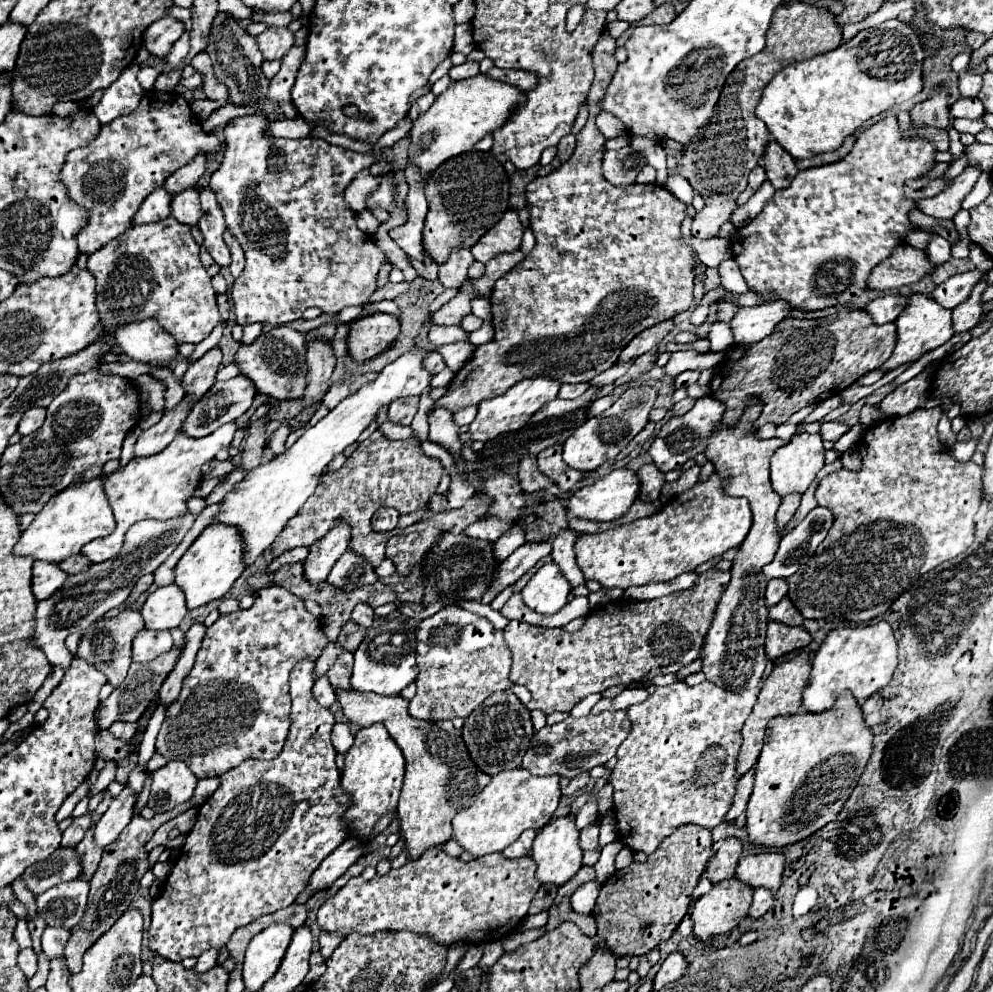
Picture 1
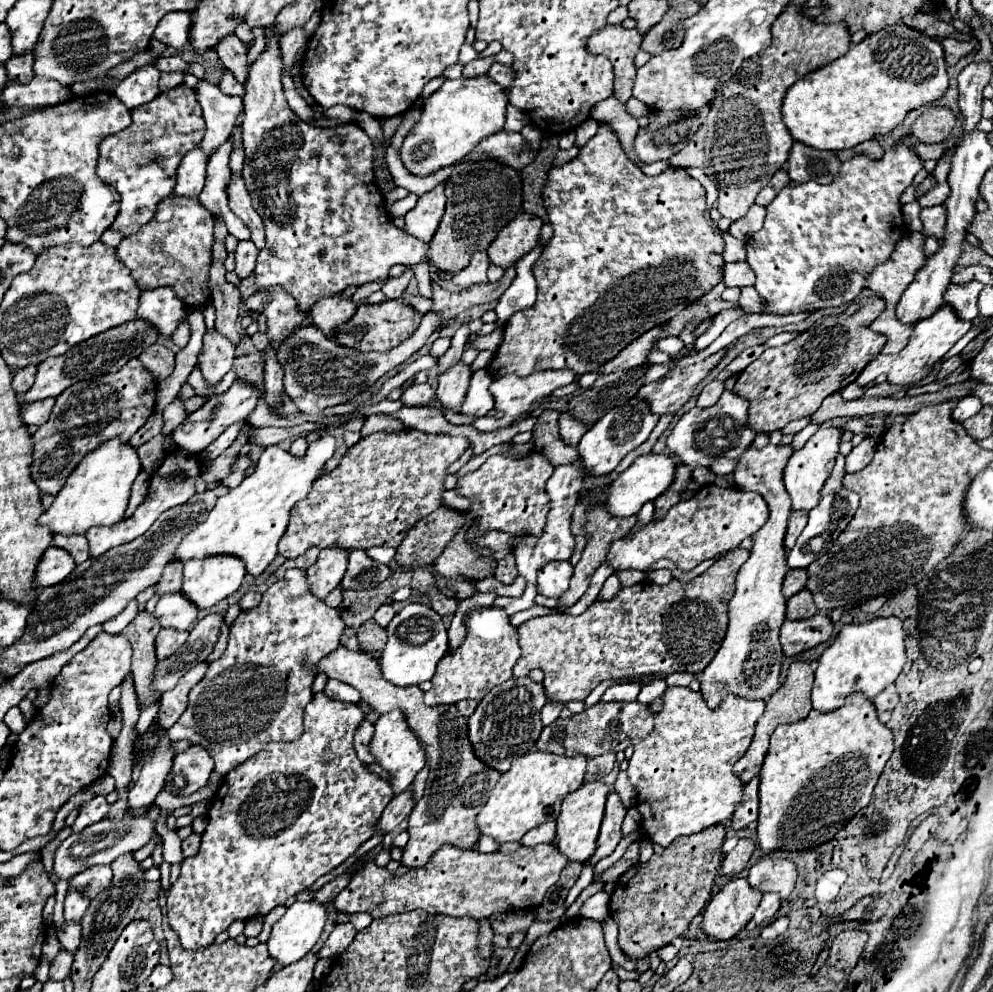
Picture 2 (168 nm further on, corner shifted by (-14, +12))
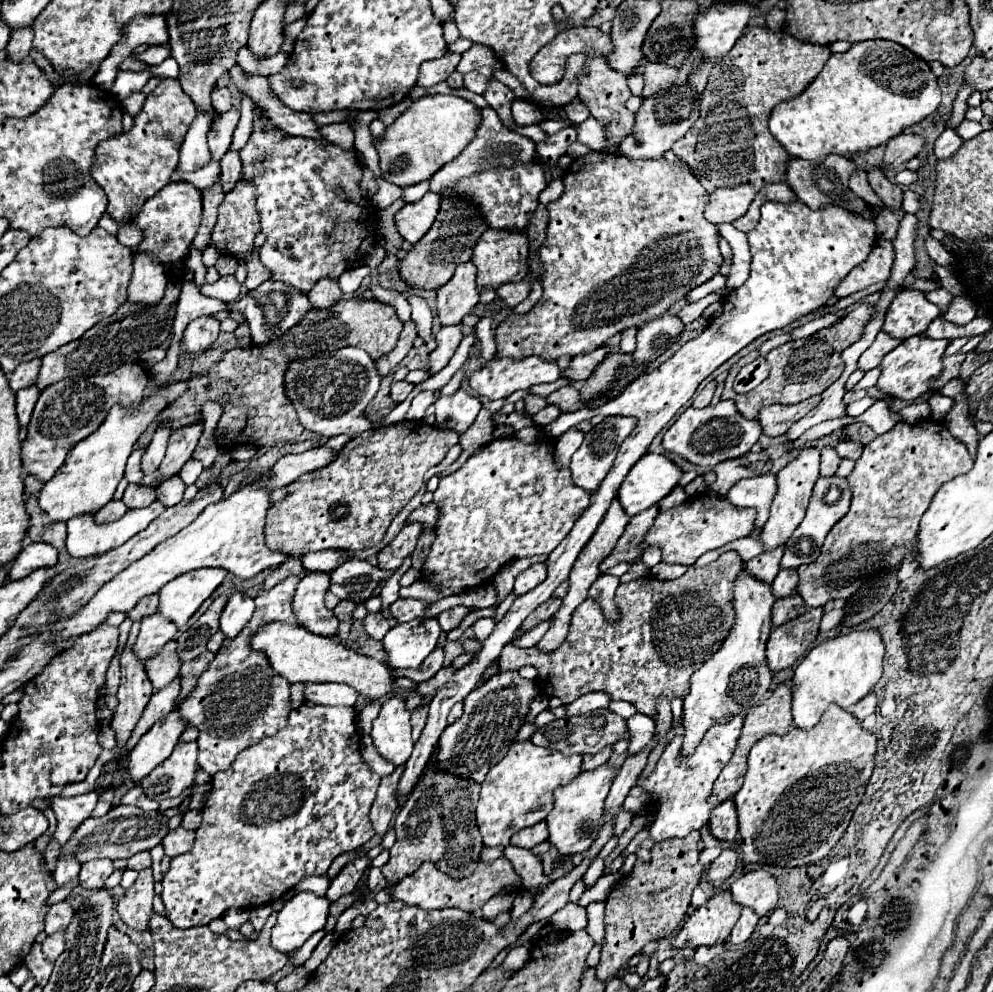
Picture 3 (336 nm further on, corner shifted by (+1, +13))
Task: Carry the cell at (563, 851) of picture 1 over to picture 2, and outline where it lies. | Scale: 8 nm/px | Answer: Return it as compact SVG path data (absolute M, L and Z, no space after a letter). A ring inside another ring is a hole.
M602 781L594 783L584 783L580 789L576 789L572 795L568 795L562 803L562 811L556 819L556 847L560 849L562 855L568 857L568 861L580 861L586 863L592 853L596 851L596 841L598 841L598 829L600 821L604 815L604 803L606 803L608 789Z

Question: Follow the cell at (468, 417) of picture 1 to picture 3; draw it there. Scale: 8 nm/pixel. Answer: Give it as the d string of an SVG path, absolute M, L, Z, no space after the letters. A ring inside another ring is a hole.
M457 390L453 396L439 396L435 402L435 426L453 430L457 434L465 434L469 426L475 422L481 410L479 398L467 394L465 390Z

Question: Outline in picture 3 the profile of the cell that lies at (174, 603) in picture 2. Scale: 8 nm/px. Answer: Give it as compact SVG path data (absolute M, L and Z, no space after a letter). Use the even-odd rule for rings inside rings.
M153 614L149 618L141 620L141 632L135 642L135 656L141 664L145 664L149 658L157 656L161 648L173 640L177 634L177 626L173 622L167 622L163 616Z

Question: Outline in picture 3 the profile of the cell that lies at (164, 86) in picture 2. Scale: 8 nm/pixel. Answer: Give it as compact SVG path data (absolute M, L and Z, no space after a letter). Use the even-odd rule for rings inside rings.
M137 92L137 94L129 96L129 98L123 102L123 108L127 110L127 114L131 114L131 116L137 116L137 112L143 108L143 102L145 102L145 96L143 96L143 92Z

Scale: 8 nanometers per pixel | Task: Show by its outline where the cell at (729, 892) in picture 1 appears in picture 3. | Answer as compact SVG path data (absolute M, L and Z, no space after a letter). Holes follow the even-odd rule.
M723 890L707 900L705 906L697 908L683 924L679 934L671 940L671 948L699 948L723 944L735 922L739 920L741 906L731 900L731 892Z

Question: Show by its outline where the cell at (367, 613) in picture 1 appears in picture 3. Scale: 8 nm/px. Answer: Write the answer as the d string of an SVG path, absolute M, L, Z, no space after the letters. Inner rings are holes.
M381 612L367 614L367 618L365 618L363 624L365 624L365 632L367 632L371 638L379 640L379 642L381 642L381 638L385 636L385 632L389 632L389 626L391 626L391 622L389 622Z

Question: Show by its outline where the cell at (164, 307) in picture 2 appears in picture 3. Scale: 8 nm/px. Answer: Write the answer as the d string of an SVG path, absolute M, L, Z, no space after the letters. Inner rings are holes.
M137 252L133 258L133 276L127 288L129 302L153 304L159 302L165 286L169 282L169 274L153 256L145 256L145 252Z

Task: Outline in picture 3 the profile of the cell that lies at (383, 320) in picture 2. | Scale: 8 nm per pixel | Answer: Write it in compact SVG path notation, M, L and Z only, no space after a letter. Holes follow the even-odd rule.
M341 298L327 310L309 310L289 332L275 336L269 346L233 348L225 352L217 364L187 382L187 390L159 414L159 424L167 420L171 432L189 424L201 424L203 404L209 400L221 402L221 398L227 396L227 404L215 428L215 440L221 450L231 452L243 444L259 448L291 442L301 436L305 428L285 396L285 372L289 364L305 356L315 356L317 352L331 352L345 346L361 348L377 360L395 348L401 330L403 322L397 318L395 308L379 300Z

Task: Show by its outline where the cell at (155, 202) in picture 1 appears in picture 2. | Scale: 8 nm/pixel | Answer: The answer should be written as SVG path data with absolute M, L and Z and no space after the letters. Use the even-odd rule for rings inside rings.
M194 149L192 153L188 153L188 157L182 159L180 169L176 171L176 185L174 185L176 197L200 195L200 189L204 185L204 175L206 175L206 163L208 163L208 155L204 155L198 149Z

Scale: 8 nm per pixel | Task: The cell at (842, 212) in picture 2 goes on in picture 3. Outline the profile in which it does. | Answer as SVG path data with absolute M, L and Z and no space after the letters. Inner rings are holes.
M765 202L761 206L761 220L757 228L753 228L749 234L749 244L751 244L751 274L747 282L741 288L735 288L729 292L727 302L723 302L723 314L717 320L709 320L707 328L683 344L669 360L665 360L659 368L651 370L649 374L639 376L633 384L627 386L627 390L617 398L605 404L605 408L597 408L597 414L607 414L607 416L633 416L637 418L635 430L625 438L625 444L621 446L613 468L609 470L607 478L599 486L599 490L591 496L591 506L583 512L583 516L575 522L573 532L549 554L547 568L549 576L543 584L533 588L531 592L515 598L511 610L503 616L503 620L495 626L491 636L483 642L481 654L461 670L453 674L453 680L441 688L441 692L435 694L431 706L429 706L429 720L421 732L421 738L415 742L413 754L407 760L405 774L399 780L397 796L405 798L411 790L413 784L417 784L419 776L425 770L425 764L429 762L441 732L447 728L447 714L449 710L465 700L469 692L475 690L477 682L481 680L481 672L499 658L501 648L515 636L519 630L521 622L543 602L547 602L555 588L567 580L573 562L577 560L581 548L589 542L593 532L597 530L597 524L605 516L607 508L613 502L613 496L617 488L621 486L623 478L627 472L637 464L637 460L647 452L651 440L659 434L659 430L679 412L681 406L685 406L687 400L695 394L697 386L711 374L715 372L723 362L727 362L731 356L735 356L739 350L743 350L747 344L757 340L759 336L779 330L789 326L795 320L801 320L803 316L815 312L817 308L825 306L827 300L835 294L835 288L839 282L859 264L863 264L871 252L871 248L877 242L875 234L875 222L867 220L863 216L845 212L839 206L825 206L821 210L809 210L805 204L791 202L791 204L779 204L779 202Z

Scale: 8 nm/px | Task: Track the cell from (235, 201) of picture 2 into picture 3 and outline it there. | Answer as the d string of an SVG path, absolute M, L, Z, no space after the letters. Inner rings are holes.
M229 150L221 158L221 184L225 190L231 190L239 178L241 178L241 156L239 152Z

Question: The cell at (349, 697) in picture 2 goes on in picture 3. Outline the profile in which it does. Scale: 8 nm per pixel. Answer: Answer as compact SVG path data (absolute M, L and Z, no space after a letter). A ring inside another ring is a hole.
M305 684L303 688L305 700L321 706L353 706L357 700L357 692L345 684Z

